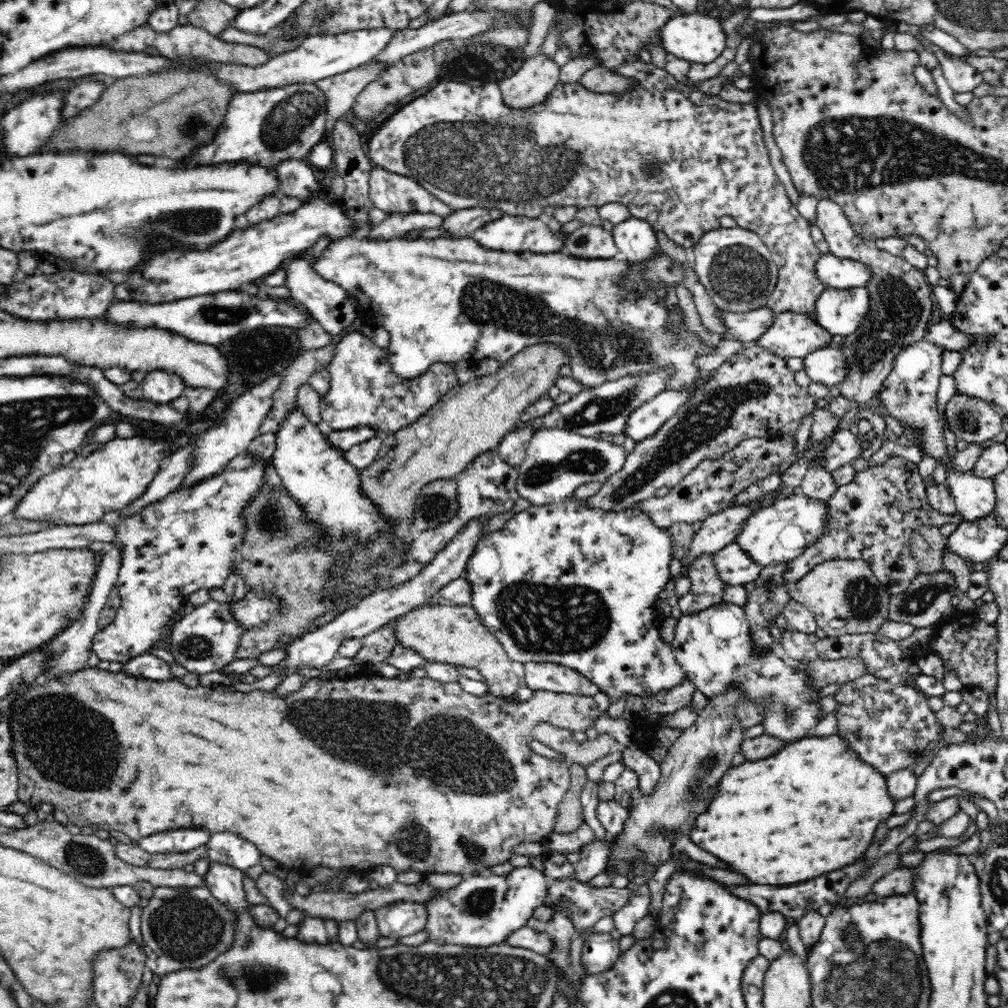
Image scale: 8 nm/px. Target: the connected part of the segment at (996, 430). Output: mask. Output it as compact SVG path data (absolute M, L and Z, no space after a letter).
M954 395L945 406L946 420L958 439L982 443L1003 432L1004 416L980 397Z

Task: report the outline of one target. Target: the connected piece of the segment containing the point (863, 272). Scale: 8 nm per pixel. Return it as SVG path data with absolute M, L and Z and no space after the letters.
M832 253L822 254L816 263L818 279L834 289L863 288L872 280L872 271L859 260L838 258Z

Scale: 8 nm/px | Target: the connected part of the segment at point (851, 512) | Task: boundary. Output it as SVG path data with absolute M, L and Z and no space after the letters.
M900 456L889 457L880 466L871 466L864 471L857 471L855 479L838 490L827 500L829 506L829 529L817 540L816 543L805 548L805 551L786 563L786 570L782 574L782 583L786 588L792 588L803 576L816 565L830 559L858 559L866 561L872 569L874 576L886 587L891 588L891 594L903 593L911 580L919 573L918 563L910 552L910 536L918 526L929 524L930 526L942 526L942 524L956 524L958 526L965 520L959 510L950 514L944 514L935 508L926 497L926 485L924 478L919 473L917 464L907 463Z

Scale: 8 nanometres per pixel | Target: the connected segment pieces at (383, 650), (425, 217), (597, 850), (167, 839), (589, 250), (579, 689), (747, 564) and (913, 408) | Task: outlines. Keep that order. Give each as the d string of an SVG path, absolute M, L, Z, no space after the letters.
M397 619L361 639L363 643L362 650L358 652L357 657L362 661L363 666L371 666L378 662L383 662L390 656L394 645L397 644L395 638L396 624L398 624Z
M408 212L390 213L384 221L370 231L369 238L403 238L406 232L425 231L426 229L439 228L444 224L446 217L432 213Z
M610 837L605 842L594 840L591 843L586 843L580 848L582 860L577 862L574 868L574 880L579 883L590 883L592 878L606 871L606 856L610 850Z
M178 828L142 838L137 846L150 854L184 853L206 845L211 834L205 828Z
M583 225L568 234L562 250L578 258L612 258L620 256L613 234L601 226Z
M524 663L525 682L528 688L548 690L574 695L594 697L599 689L590 679L582 676L569 667L555 663Z
M736 542L728 543L722 550L715 552L713 559L719 577L732 586L755 581L765 568L754 562Z
M924 339L913 342L905 347L893 360L890 374L883 382L879 392L882 404L890 416L894 416L902 425L913 427L914 433L922 431L918 435L923 442L921 452L935 458L940 462L945 458L950 464L952 456L946 457L946 444L944 443L944 430L940 421L940 412L936 409L936 390L938 390L938 378L942 376L942 354L946 350Z

